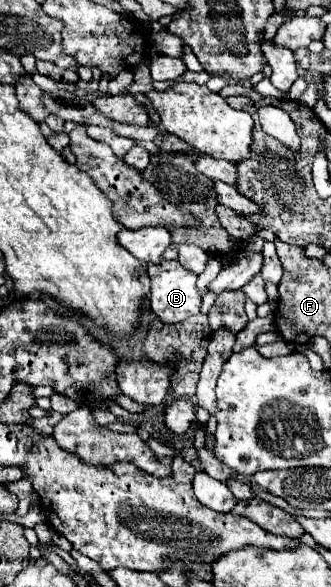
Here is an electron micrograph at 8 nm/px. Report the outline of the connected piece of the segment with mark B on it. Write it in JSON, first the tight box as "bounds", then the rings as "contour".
{"bounds":[147,260,202,323],"contour":[[[163,260],[159,265],[151,264],[147,268],[147,274],[151,277],[151,311],[165,323],[177,323],[189,317],[199,315],[201,309],[202,296],[195,283],[197,283],[197,275],[189,273],[187,269],[181,269],[181,265],[177,260]]]}

